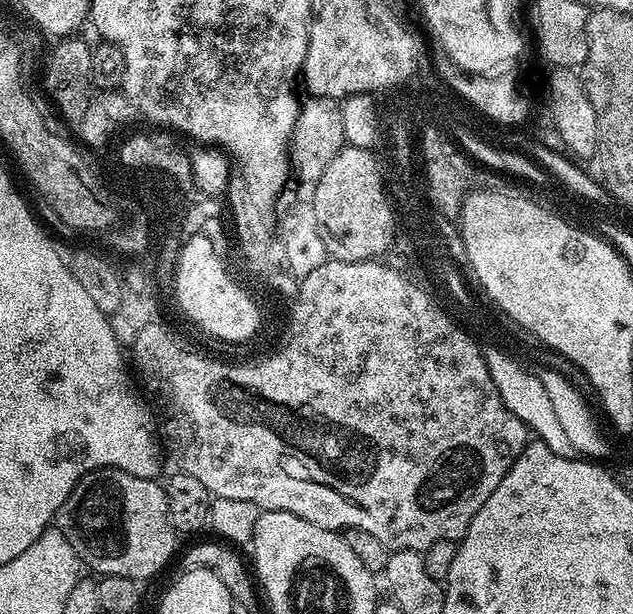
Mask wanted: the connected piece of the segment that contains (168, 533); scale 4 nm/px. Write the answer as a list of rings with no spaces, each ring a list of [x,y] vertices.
[[[98,468],[95,472],[87,472],[84,474],[84,476],[73,486],[69,498],[65,498],[65,502],[61,506],[61,510],[57,517],[57,527],[61,534],[65,534],[69,546],[73,546],[73,550],[77,550],[80,561],[82,561],[86,567],[88,564],[93,571],[99,572],[98,575],[100,577],[121,575],[127,579],[142,582],[142,580],[149,579],[150,576],[157,575],[158,572],[170,562],[171,555],[175,552],[175,539],[177,539],[177,533],[175,529],[171,527],[171,519],[167,513],[167,493],[164,485],[160,483],[158,479],[146,480],[145,478],[137,478],[136,476],[130,476],[124,472],[119,472],[116,468]]]

